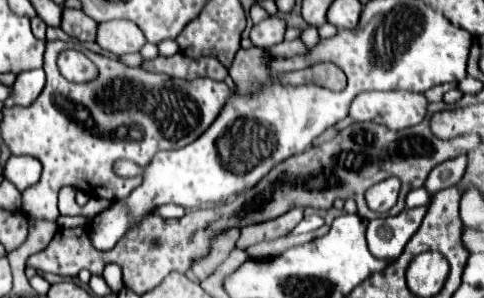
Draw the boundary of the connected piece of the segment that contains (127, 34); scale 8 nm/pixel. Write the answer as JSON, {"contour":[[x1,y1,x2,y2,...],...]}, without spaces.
{"contour":[[105,21,97,25,95,43,113,55,123,55,137,53,147,41,141,29,131,21]]}

